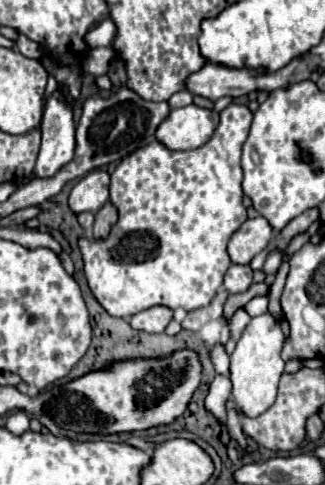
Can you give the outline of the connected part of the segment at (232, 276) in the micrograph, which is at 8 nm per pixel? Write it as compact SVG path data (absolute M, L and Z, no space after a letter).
M232 264L226 272L224 278L224 286L230 294L238 294L238 292L246 292L250 286L254 284L252 280L252 268L250 266L242 266L242 264Z

